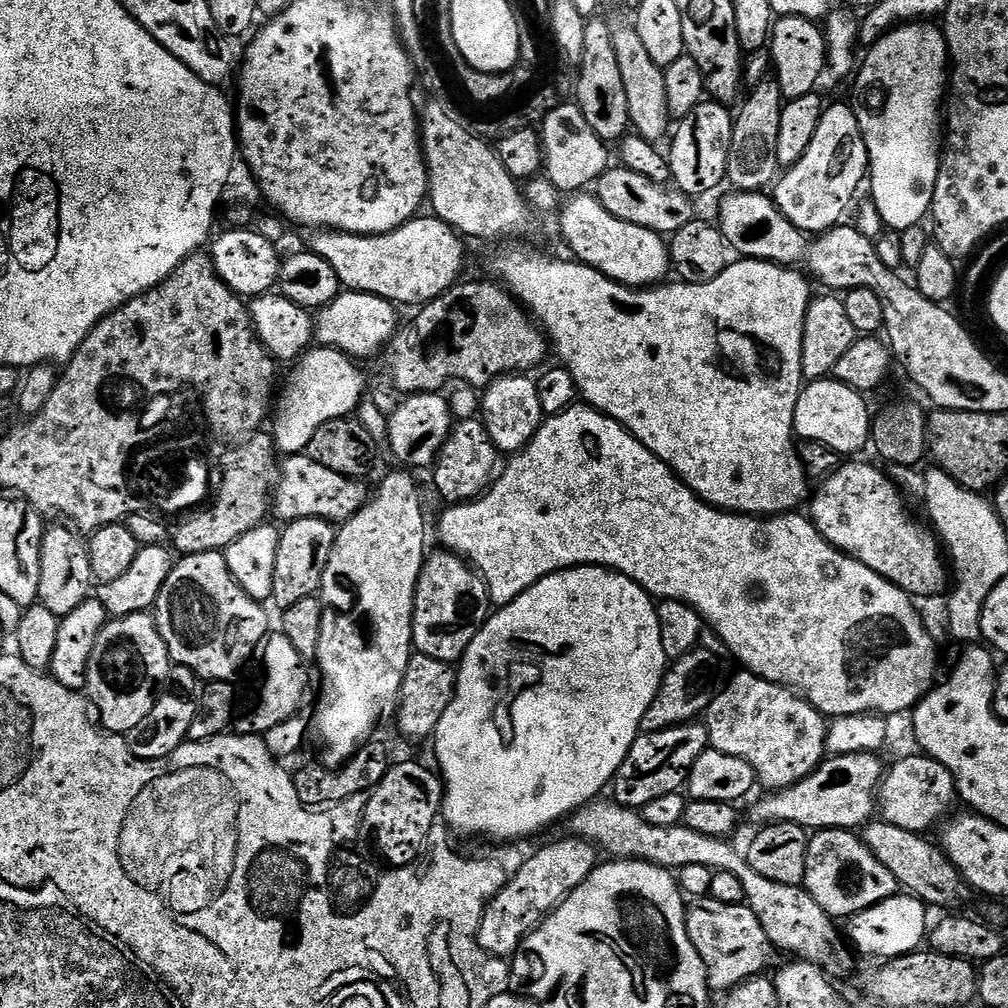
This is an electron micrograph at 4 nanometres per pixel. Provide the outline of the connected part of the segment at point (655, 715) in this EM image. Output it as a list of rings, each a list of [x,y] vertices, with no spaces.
[[[699,647],[673,659],[665,671],[650,710],[646,710],[642,718],[641,733],[661,732],[679,724],[699,721],[707,713],[708,707],[716,701],[726,683],[723,666],[722,660],[714,653]]]

